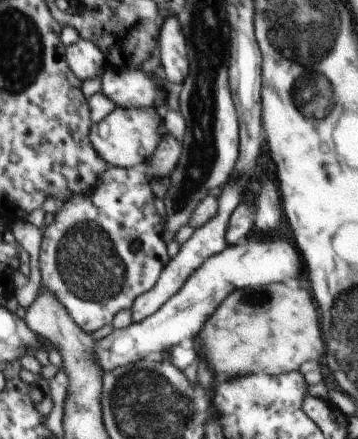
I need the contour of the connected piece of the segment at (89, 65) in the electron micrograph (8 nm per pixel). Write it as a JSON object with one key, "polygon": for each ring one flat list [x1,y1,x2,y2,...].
{"polygon":[[78,38,75,43,67,46,66,60,74,76,81,81,89,80,95,75,101,77,101,73,105,71,106,67,102,50,94,42,83,38]]}

